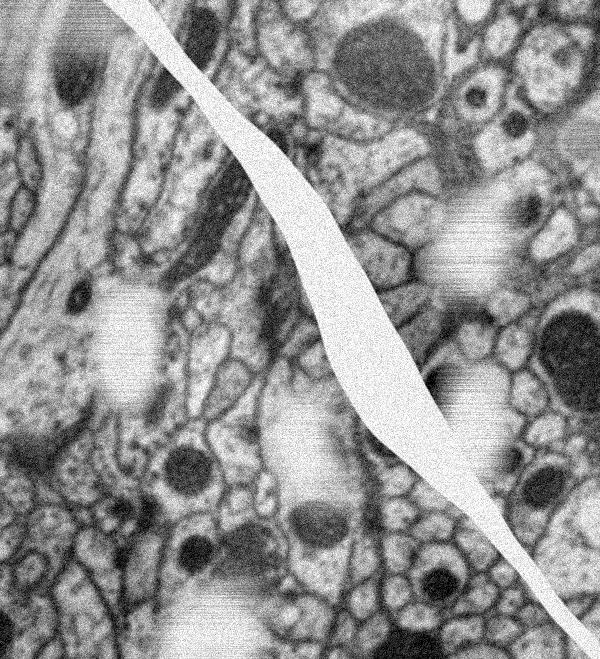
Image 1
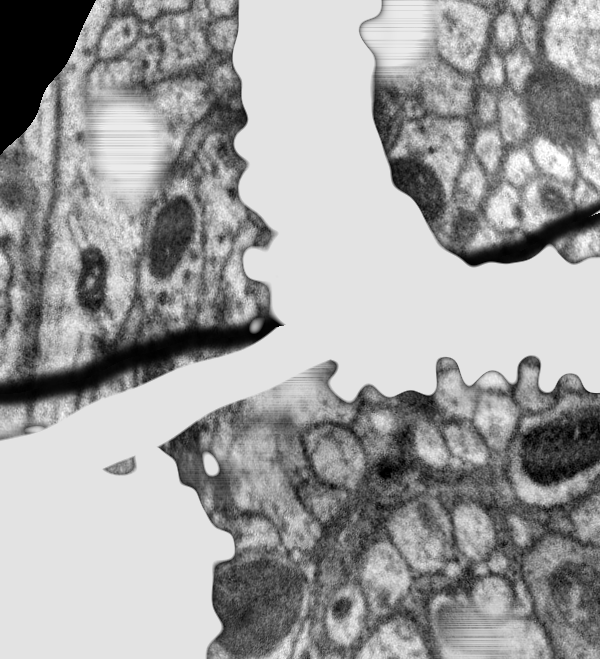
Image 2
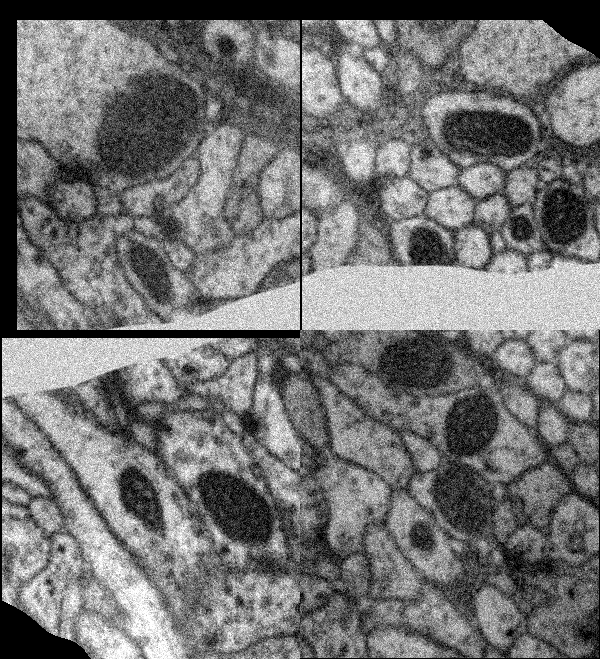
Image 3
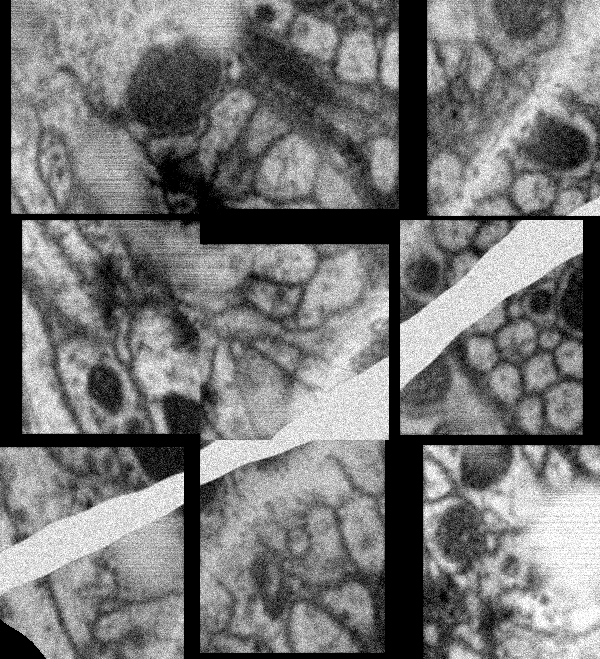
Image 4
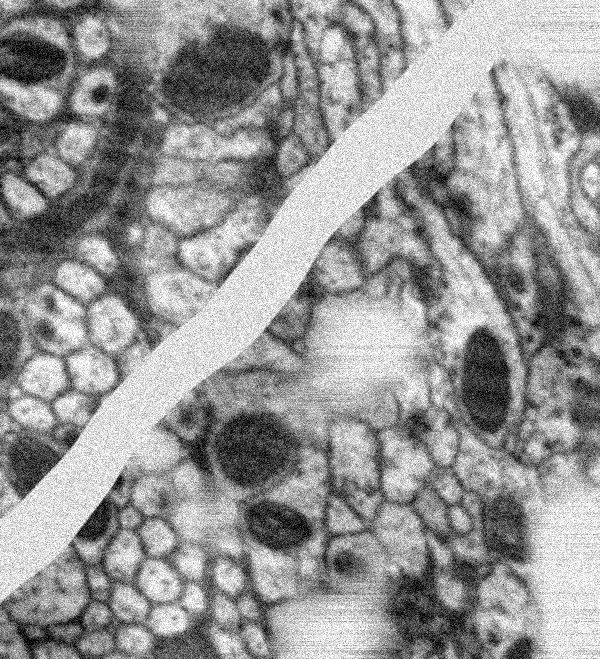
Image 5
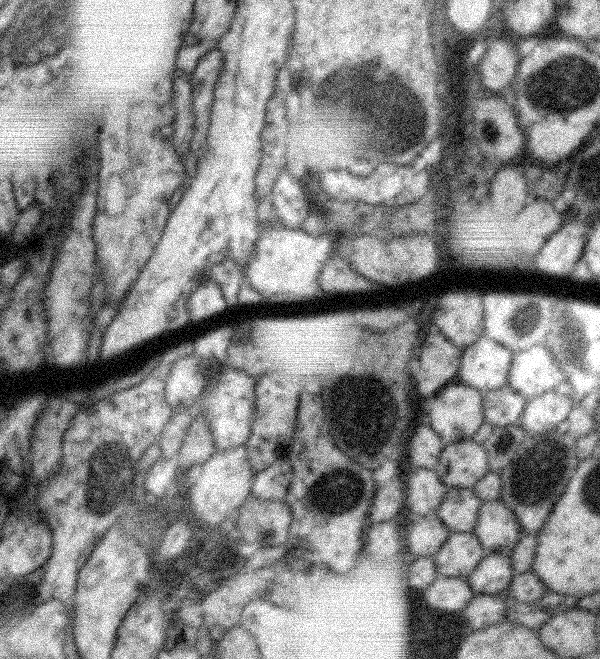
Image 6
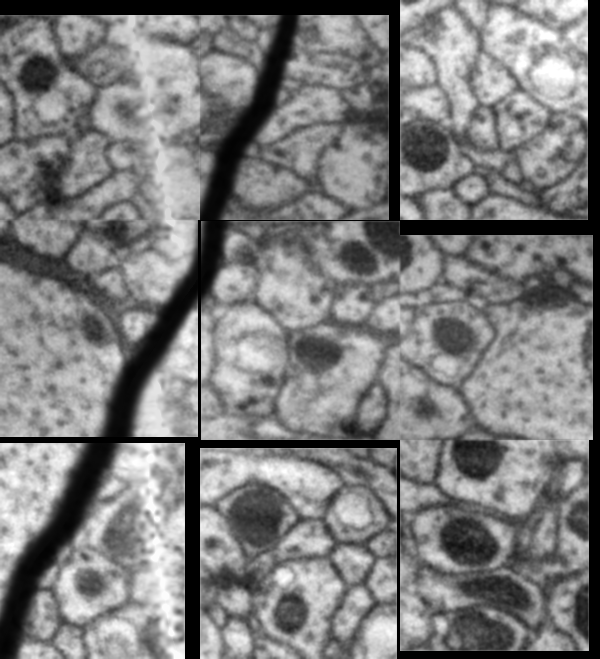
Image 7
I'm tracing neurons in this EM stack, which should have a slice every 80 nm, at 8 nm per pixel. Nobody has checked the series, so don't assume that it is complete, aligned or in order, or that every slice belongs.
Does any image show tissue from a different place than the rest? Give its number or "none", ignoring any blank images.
7

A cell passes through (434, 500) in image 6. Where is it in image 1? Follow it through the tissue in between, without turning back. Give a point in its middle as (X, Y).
(397, 514)

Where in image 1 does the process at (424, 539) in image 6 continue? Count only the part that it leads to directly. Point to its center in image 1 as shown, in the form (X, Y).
(397, 548)

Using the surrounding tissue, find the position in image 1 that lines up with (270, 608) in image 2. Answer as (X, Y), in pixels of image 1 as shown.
(402, 74)

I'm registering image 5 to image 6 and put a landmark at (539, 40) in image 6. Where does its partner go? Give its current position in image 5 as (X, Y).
(48, 19)

